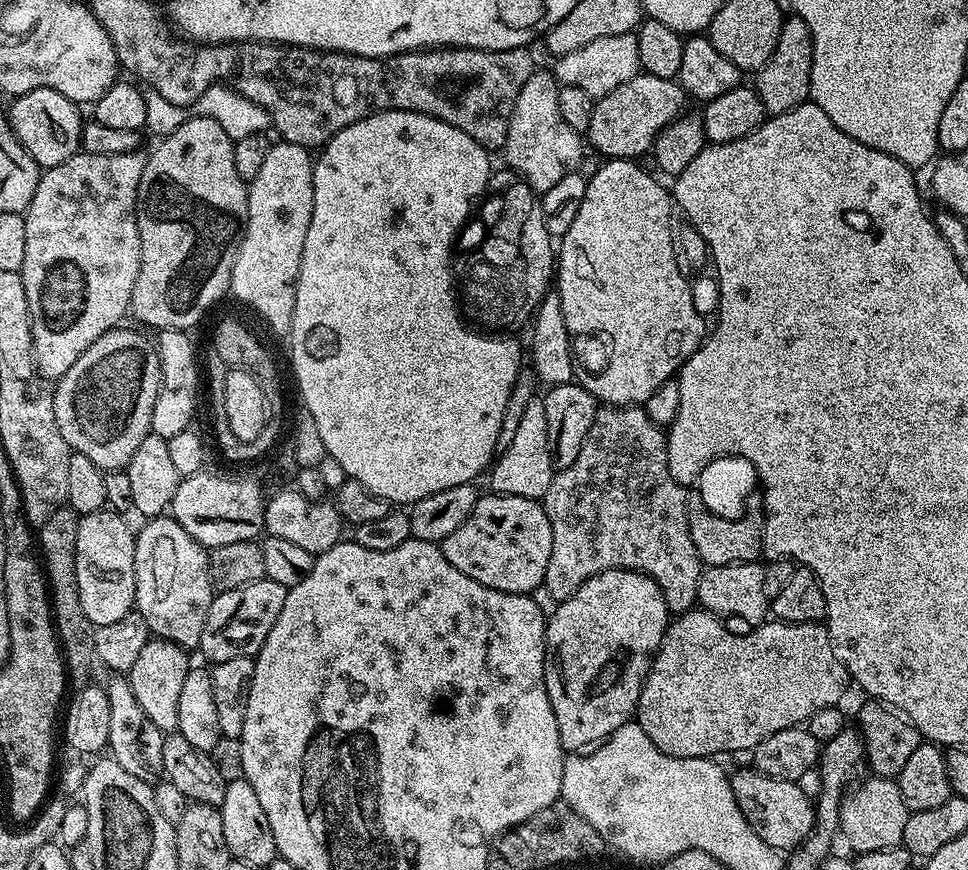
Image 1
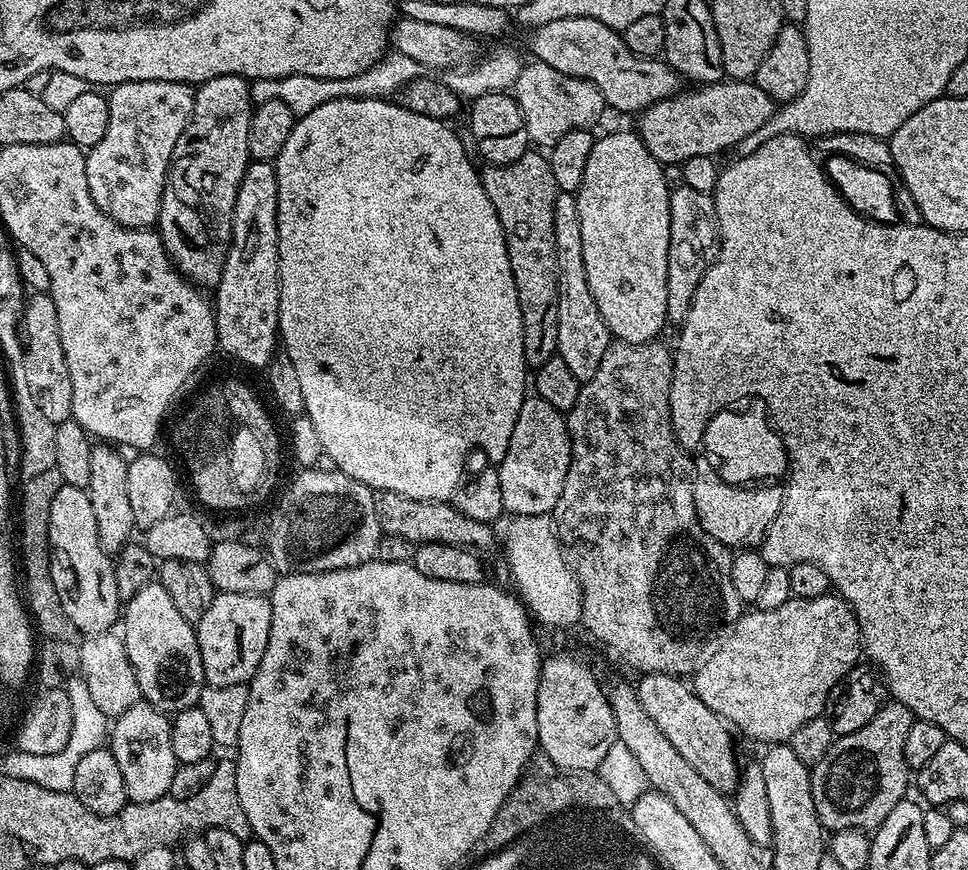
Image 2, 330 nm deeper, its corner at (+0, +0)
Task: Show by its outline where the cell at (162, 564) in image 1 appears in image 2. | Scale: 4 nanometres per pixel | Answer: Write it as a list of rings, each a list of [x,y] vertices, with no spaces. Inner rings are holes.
[[[159,582],[142,586],[142,590],[123,605],[122,624],[123,620],[122,639],[130,666],[136,671],[141,697],[165,714],[197,707],[206,685],[193,621],[178,614],[178,606],[174,606],[170,594],[166,594]]]

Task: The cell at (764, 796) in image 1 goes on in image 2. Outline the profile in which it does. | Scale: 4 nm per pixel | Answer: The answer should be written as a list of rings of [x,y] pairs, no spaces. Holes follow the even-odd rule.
[[[645,672],[639,680],[640,684],[635,685],[635,690],[642,707],[650,718],[654,718],[658,730],[666,734],[674,750],[678,750],[678,754],[682,754],[682,758],[686,758],[686,762],[690,762],[690,766],[694,766],[694,770],[698,770],[698,774],[702,774],[714,790],[735,793],[740,783],[742,764],[736,761],[736,748],[732,745],[733,733],[729,725],[714,714],[714,710],[710,710],[710,706],[706,706],[706,702],[702,702],[702,698],[698,698],[689,685],[687,688],[681,677]]]

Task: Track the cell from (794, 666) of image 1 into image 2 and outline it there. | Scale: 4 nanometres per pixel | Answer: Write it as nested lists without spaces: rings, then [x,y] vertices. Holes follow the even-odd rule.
[[[829,594],[822,598],[793,598],[782,602],[782,606],[774,606],[774,610],[751,611],[745,611],[741,615],[740,620],[729,632],[728,637],[718,646],[718,650],[714,650],[714,654],[704,657],[700,667],[694,673],[694,679],[696,679],[694,691],[698,698],[702,698],[702,702],[706,702],[706,706],[710,706],[710,710],[714,710],[714,714],[718,714],[720,719],[731,725],[737,733],[739,733],[738,731],[745,732],[750,739],[761,740],[764,746],[783,744],[791,738],[794,730],[798,730],[798,726],[810,722],[815,716],[823,713],[830,690],[834,690],[834,686],[851,668],[857,667],[859,660],[856,659],[861,659],[862,656],[860,627],[856,621],[856,616],[852,613],[852,607],[838,594]]]

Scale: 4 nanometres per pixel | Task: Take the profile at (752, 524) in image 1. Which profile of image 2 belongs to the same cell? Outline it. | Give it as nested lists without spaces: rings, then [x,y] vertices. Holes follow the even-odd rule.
[[[697,455],[692,473],[692,489],[694,490],[694,510],[698,514],[698,522],[710,538],[725,544],[729,550],[752,550],[764,541],[764,536],[770,530],[778,510],[782,506],[784,489],[779,483],[772,482],[767,486],[741,486],[728,484],[717,472],[715,463],[707,455]]]

